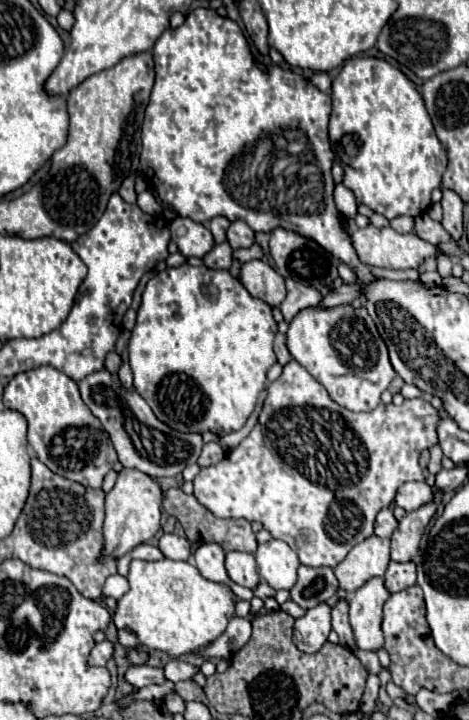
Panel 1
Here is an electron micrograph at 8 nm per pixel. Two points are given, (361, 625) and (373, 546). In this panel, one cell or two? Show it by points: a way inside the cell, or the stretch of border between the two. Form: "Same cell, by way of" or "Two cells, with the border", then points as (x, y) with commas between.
Two cells, with the border (349, 595), (358, 591), (358, 589), (360, 589), (360, 587), (363, 587), (367, 582), (370, 582), (370, 579), (383, 577)

